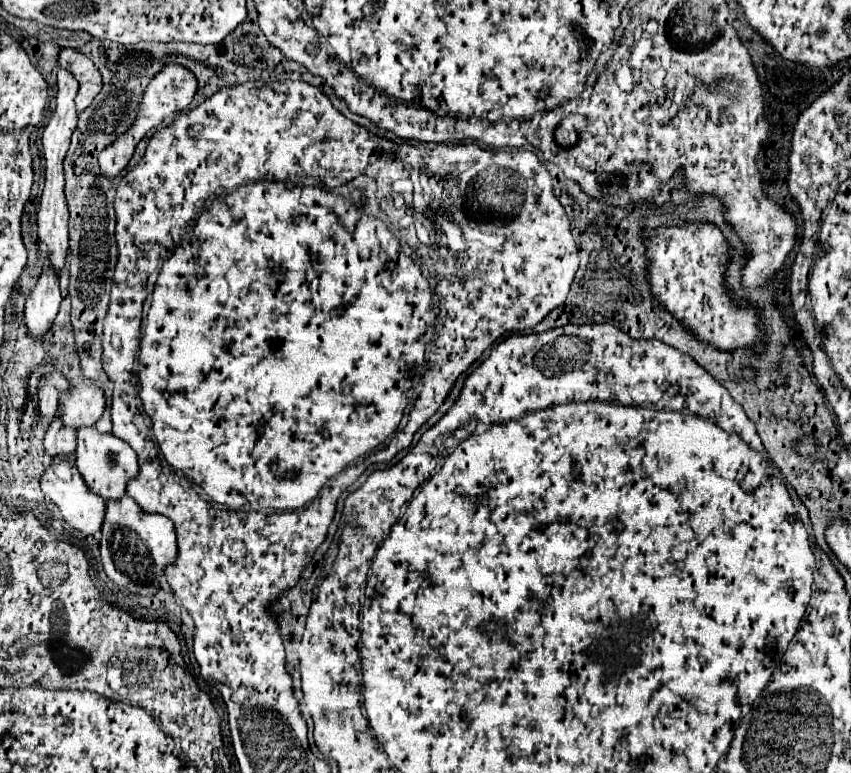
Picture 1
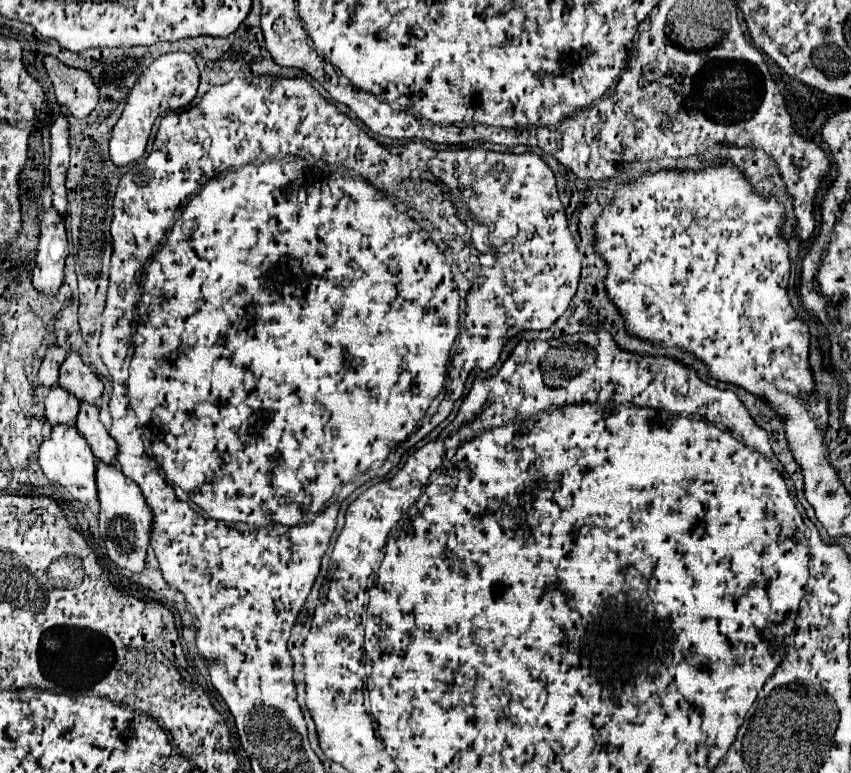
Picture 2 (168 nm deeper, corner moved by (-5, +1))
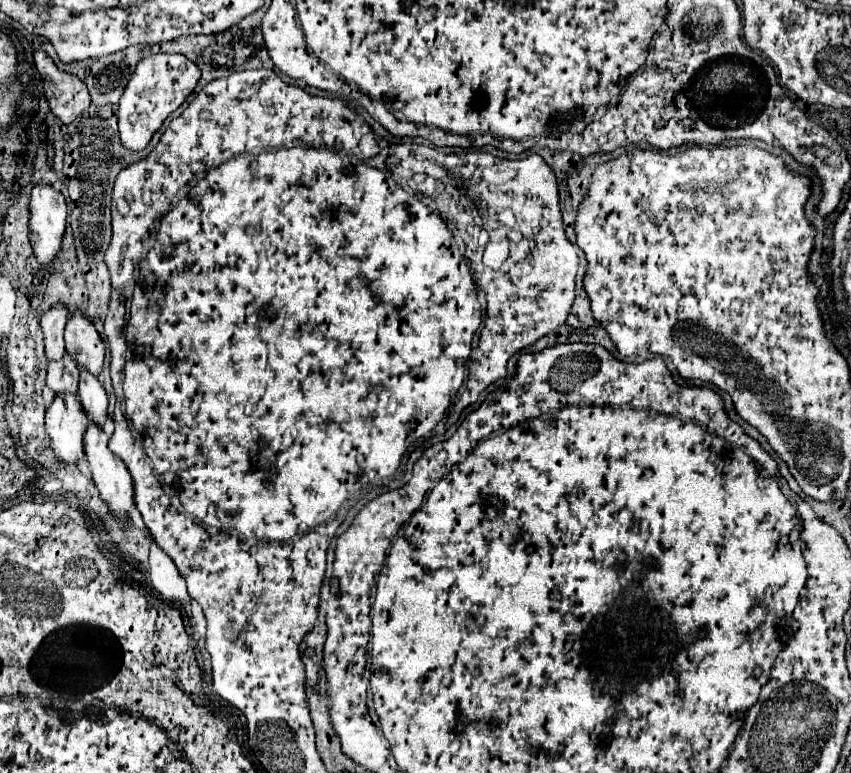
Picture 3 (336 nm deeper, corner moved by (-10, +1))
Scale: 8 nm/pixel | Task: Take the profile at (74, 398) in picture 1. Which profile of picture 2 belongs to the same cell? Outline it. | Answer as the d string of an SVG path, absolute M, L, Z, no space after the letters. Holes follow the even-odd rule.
M70 352L60 366L60 386L68 388L80 402L94 404L102 396L102 382L92 368L80 358L78 352Z

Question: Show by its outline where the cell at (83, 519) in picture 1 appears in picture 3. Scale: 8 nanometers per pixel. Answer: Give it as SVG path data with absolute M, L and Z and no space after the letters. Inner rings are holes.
M55 396L45 414L45 430L51 440L51 450L59 462L77 466L85 460L85 432L91 420L85 416L77 396Z

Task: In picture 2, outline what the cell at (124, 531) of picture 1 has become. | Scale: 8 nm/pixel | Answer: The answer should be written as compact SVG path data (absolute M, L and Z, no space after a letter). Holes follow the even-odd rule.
M96 460L96 486L100 502L100 532L104 536L110 560L116 562L120 568L142 572L146 562L146 548L150 546L152 512L140 488L132 480L128 480L116 466L104 464L100 460Z

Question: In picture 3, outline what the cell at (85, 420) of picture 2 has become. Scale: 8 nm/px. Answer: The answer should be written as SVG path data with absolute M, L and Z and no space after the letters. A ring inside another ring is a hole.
M81 372L77 394L83 404L83 410L93 420L93 424L103 426L107 420L107 394L105 394L101 382L93 380L93 376L85 376L85 372Z

